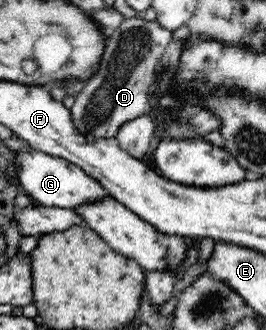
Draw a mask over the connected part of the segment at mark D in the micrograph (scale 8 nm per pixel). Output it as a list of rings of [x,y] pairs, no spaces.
[[[140,17],[124,18],[122,23],[105,39],[98,69],[77,92],[70,108],[74,126],[86,137],[116,139],[118,129],[126,123],[152,114],[147,91],[153,84],[154,71],[160,58],[173,40],[174,31],[164,29],[156,20],[147,21]]]

